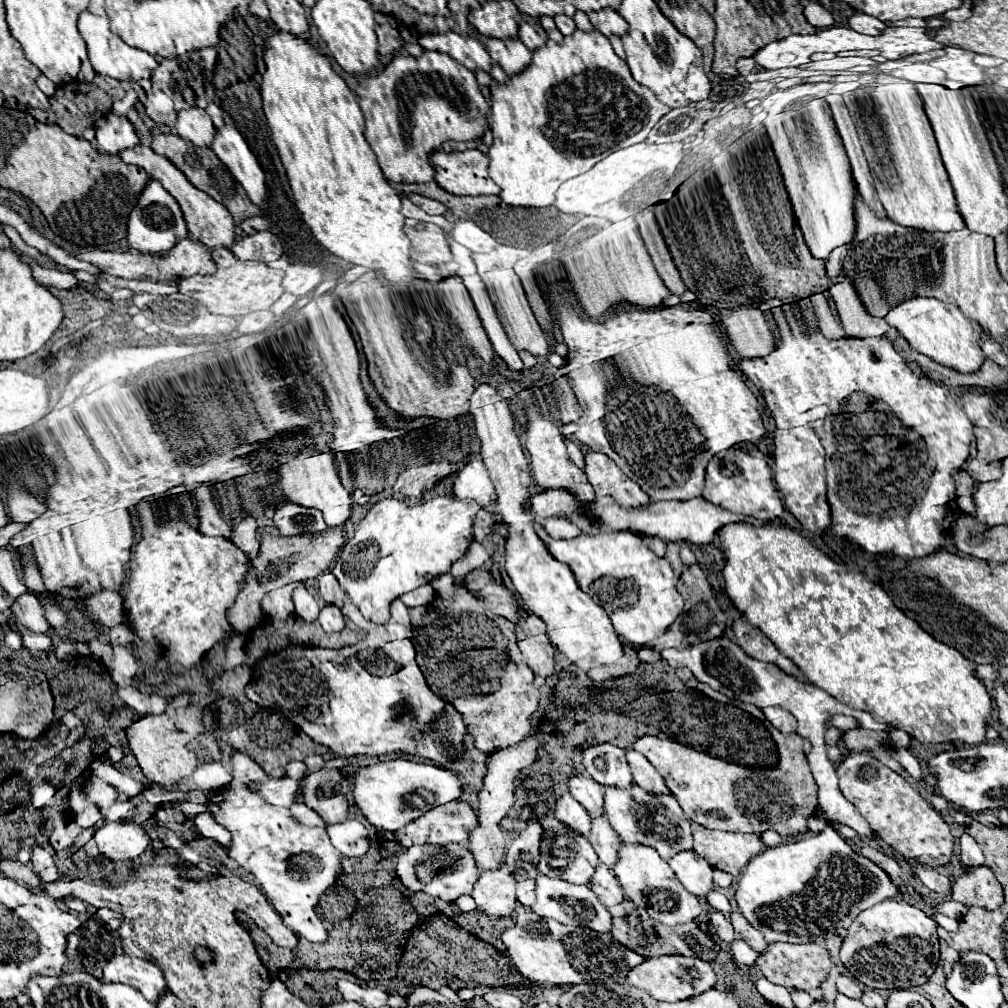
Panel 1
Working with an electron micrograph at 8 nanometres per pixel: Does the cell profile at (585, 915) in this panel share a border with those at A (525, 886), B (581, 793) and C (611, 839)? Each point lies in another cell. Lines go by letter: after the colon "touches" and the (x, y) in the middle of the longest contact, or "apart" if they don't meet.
A: touches (535, 893)
B: apart
C: apart

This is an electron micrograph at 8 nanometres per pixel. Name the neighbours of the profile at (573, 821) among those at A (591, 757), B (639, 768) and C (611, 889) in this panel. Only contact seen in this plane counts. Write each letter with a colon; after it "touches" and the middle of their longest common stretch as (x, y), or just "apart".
A: apart
B: apart
C: apart

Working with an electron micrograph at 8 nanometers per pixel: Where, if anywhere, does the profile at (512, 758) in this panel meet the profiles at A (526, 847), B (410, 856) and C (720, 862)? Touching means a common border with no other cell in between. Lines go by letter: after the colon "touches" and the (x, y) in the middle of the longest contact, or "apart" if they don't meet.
A: touches (503, 853)
B: touches (474, 858)
C: apart

